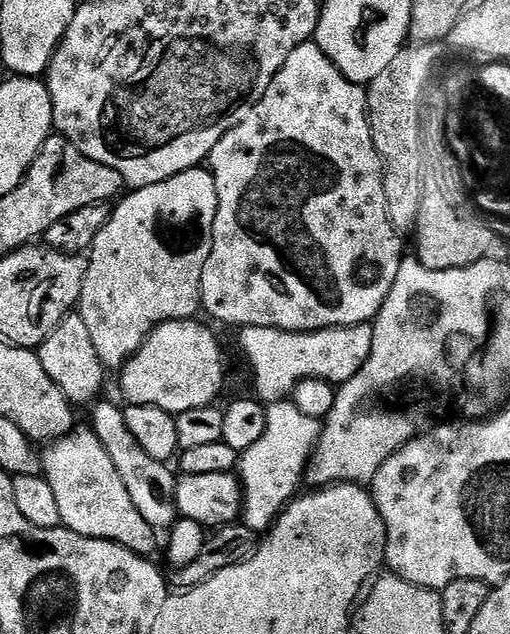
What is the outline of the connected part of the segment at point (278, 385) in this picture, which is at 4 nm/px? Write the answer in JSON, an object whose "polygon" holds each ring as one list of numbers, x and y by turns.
{"polygon":[[362,322,356,326,338,326,332,330,312,330,309,334,294,334,288,330,274,330,260,326,245,326,238,331,239,350,247,357,251,365,251,374,255,377,254,397,264,404,280,402,294,395,297,384,301,380,320,378,332,384,347,382,369,360,369,348,373,348,373,325]]}

